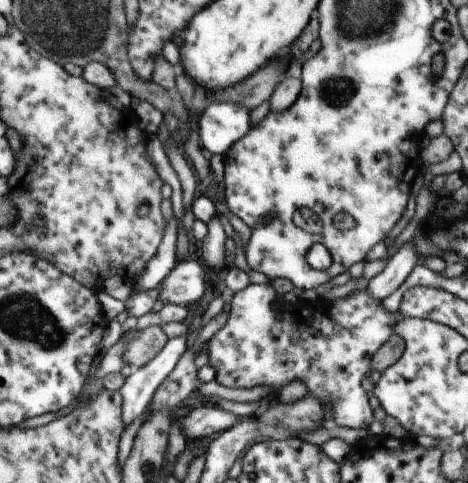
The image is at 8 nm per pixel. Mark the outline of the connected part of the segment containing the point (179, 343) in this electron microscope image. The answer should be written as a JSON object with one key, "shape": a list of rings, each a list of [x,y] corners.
{"shape":[[[186,336],[167,340],[163,350],[145,366],[134,368],[125,384],[119,388],[122,398],[122,416],[124,427],[133,429],[135,420],[145,412],[149,402],[155,396],[159,384],[175,369],[179,358],[187,349]]]}

